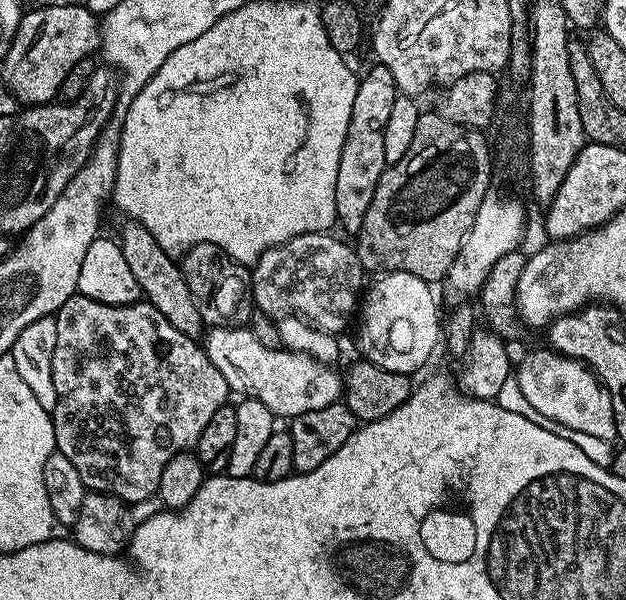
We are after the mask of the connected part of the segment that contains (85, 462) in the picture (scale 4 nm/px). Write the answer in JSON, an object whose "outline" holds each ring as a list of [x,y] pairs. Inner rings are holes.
{"outline":[[[83,294],[71,296],[56,313],[57,336],[55,337],[55,353],[53,354],[53,372],[55,373],[55,393],[57,394],[57,404],[51,412],[53,416],[53,428],[55,429],[55,441],[57,450],[75,465],[75,470],[79,472],[79,477],[83,485],[89,491],[102,491],[104,495],[114,495],[126,505],[141,505],[157,495],[159,479],[163,474],[163,469],[167,466],[167,461],[175,457],[181,451],[189,451],[196,448],[199,441],[199,433],[203,433],[203,428],[207,426],[207,421],[211,421],[211,416],[226,406],[230,402],[231,392],[223,373],[211,365],[211,357],[207,357],[204,346],[194,336],[179,333],[171,321],[155,305],[147,301],[128,303],[127,305],[107,305],[95,301],[91,297]]]}

